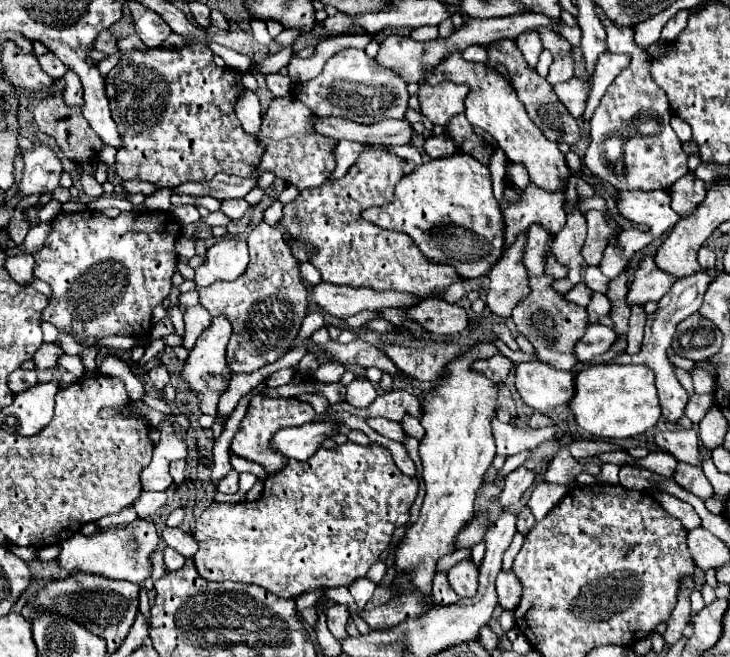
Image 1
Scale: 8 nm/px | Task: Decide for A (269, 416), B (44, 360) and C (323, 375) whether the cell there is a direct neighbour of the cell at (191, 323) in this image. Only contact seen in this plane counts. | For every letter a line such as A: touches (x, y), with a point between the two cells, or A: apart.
A: apart
B: apart
C: apart

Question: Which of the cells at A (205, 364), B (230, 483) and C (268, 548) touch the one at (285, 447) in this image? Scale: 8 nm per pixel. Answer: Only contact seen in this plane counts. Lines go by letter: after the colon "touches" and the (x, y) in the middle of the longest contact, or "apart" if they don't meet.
A: apart
B: apart
C: touches (307, 459)

